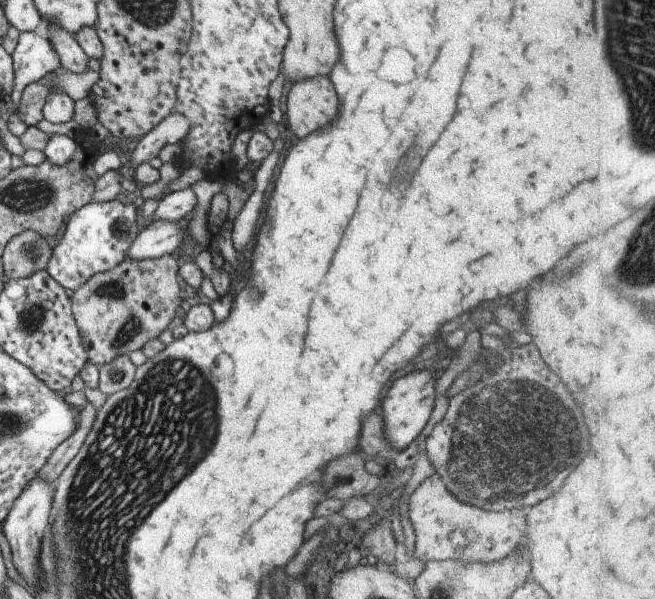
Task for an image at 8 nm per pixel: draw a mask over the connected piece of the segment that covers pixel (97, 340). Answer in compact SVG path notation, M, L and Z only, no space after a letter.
M175 254L162 256L155 260L130 261L129 259L125 259L118 267L92 276L85 284L74 290L74 294L71 297L71 312L73 313L75 324L79 329L82 345L87 353L87 361L90 364L102 367L103 365L112 363L124 354L130 354L137 349L142 349L150 340L158 339L161 333L168 329L168 325L175 317L176 309L181 305L179 298L179 268L180 263Z

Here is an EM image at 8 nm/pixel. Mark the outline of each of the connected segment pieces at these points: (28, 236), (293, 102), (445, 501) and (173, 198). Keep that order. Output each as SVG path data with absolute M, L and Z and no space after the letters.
M29 230L14 236L1 256L3 271L10 279L24 279L47 268L53 254L53 242Z
M328 78L294 83L286 98L285 124L298 138L328 126L338 114L338 96Z
M437 473L431 474L415 489L409 497L408 508L415 534L415 558L425 564L444 560L462 560L464 564L496 562L514 554L524 536L526 512L522 508L490 512L464 503L445 488Z
M190 186L161 198L154 216L146 224L157 221L184 221L189 218L197 204L197 198Z

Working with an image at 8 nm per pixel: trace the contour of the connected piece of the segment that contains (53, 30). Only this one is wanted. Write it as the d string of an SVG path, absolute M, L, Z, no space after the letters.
M48 21L48 40L59 57L61 67L72 73L82 73L87 67L88 57L75 40L75 36L67 32L54 21Z

